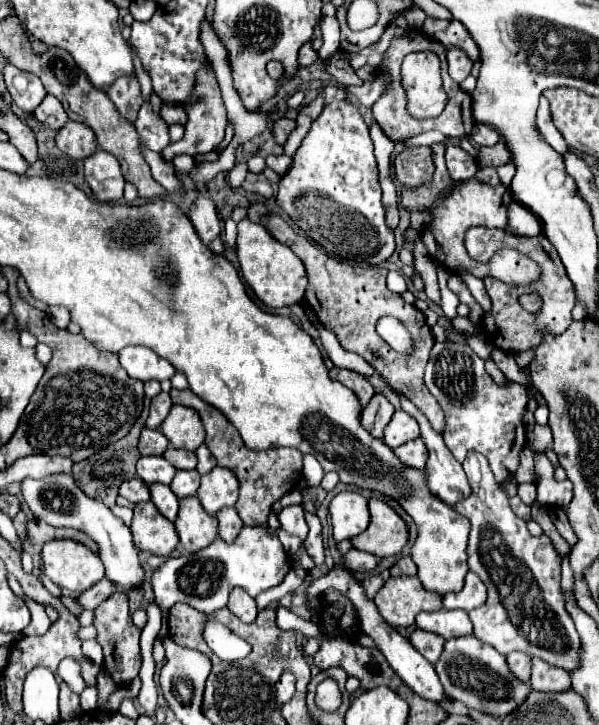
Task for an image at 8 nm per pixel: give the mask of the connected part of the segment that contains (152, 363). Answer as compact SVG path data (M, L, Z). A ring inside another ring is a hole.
M128 346L124 350L118 352L120 356L120 364L122 368L138 380L168 380L174 376L176 368L164 360L162 356L158 356L156 352L152 352L150 348L142 348L142 346Z

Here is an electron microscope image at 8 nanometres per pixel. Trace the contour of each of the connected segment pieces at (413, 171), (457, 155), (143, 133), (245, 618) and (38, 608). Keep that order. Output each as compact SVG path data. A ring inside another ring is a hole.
M430 146L405 148L394 158L396 178L408 188L420 188L432 182L434 162Z
M460 146L446 148L446 166L452 180L468 180L476 174L476 160Z
M144 104L140 108L138 120L136 120L134 126L140 134L140 142L152 152L162 152L170 144L168 126L166 126L164 120L160 120L158 114L154 114L150 104Z
M234 588L234 590L230 592L228 608L230 608L230 612L234 612L234 614L236 614L242 622L246 622L246 624L254 622L256 614L258 614L254 598L250 598L248 594L244 594L242 588Z
M24 597L25 604L31 612L31 622L23 630L23 636L42 636L51 626L51 621L48 618L45 608L41 604L37 604L28 597Z

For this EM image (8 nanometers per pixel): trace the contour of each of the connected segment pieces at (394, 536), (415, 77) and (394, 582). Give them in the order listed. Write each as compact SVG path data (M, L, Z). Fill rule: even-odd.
M370 498L370 526L368 530L352 538L354 548L386 558L398 554L406 542L408 542L406 522L386 502Z
M434 52L408 54L402 64L402 84L414 118L436 118L448 104L442 88L440 59Z
M416 576L388 578L374 596L374 602L382 618L394 628L414 624L416 614L422 610L432 612L442 608L442 596L424 590Z

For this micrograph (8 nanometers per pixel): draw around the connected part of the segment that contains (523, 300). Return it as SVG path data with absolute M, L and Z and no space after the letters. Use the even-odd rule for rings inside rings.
M524 294L524 296L520 296L520 304L522 304L524 310L528 310L532 314L536 314L540 310L540 298L538 298L538 294Z

